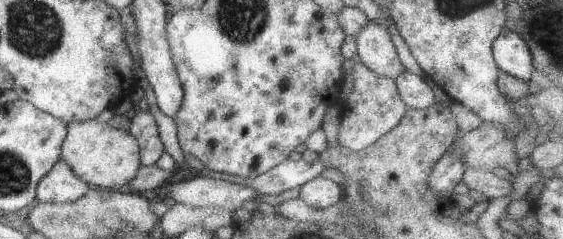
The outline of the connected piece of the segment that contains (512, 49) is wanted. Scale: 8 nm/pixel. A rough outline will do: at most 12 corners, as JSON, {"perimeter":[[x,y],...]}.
{"perimeter":[[504,28],[492,42],[499,70],[529,82],[528,44]]}

